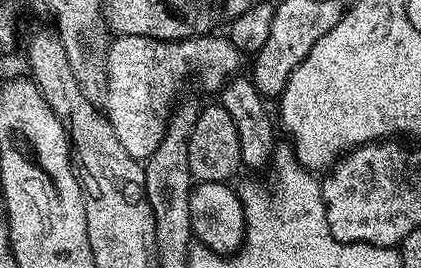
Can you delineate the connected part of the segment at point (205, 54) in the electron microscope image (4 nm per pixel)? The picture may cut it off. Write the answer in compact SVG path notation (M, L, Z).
M210 33L201 34L184 41L166 41L148 36L120 35L107 46L106 55L106 90L107 100L104 112L116 139L123 144L124 151L141 161L145 161L160 145L166 130L166 122L175 108L180 89L186 77L198 77L201 87L206 91L217 92L241 69L242 54L225 36L216 37Z

